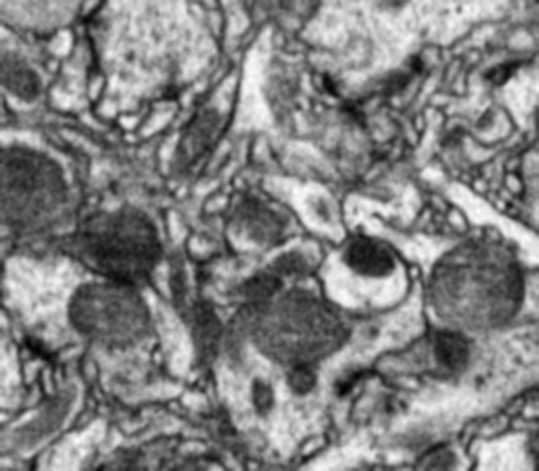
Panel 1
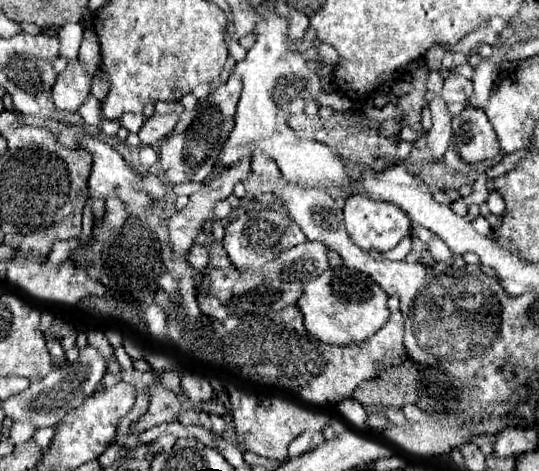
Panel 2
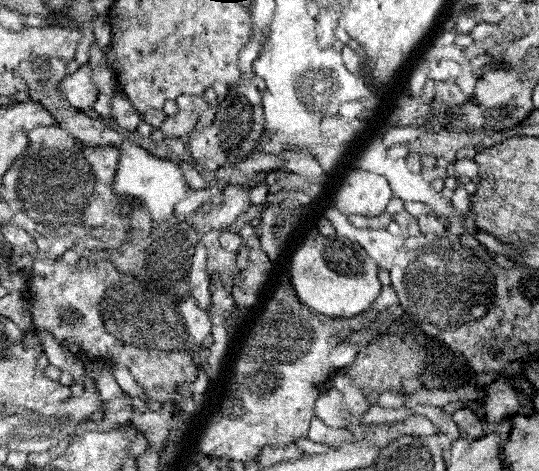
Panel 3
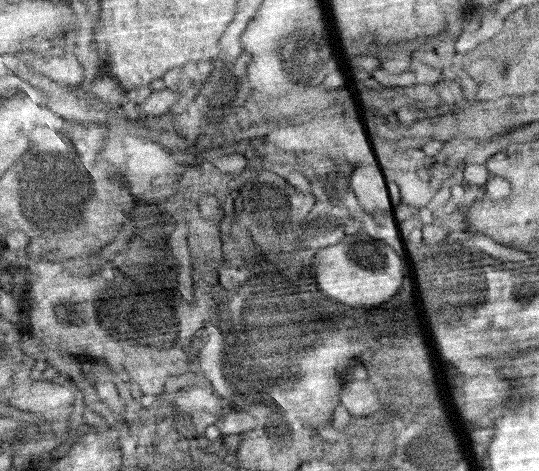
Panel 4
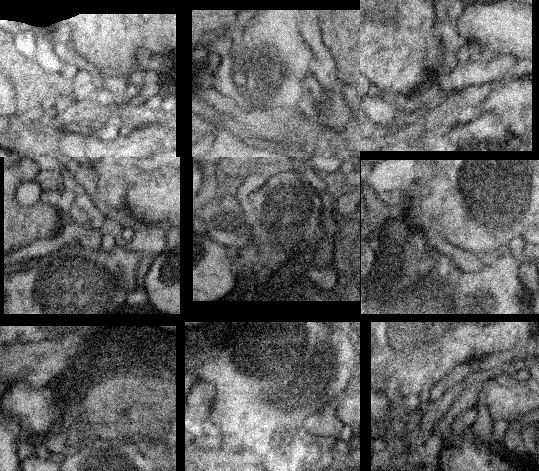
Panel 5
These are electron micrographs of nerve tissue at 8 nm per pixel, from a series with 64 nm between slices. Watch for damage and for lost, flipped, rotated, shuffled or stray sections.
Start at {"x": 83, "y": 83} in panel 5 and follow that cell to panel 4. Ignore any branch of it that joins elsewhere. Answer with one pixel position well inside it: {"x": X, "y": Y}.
{"x": 427, "y": 76}

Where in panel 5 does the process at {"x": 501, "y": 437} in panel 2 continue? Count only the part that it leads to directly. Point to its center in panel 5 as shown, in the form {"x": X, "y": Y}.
{"x": 37, "y": 405}

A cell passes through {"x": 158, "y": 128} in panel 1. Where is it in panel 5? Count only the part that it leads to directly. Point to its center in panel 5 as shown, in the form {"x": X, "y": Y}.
{"x": 382, "y": 113}

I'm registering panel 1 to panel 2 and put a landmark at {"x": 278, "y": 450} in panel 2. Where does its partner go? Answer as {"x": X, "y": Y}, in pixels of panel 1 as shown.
{"x": 281, "y": 456}

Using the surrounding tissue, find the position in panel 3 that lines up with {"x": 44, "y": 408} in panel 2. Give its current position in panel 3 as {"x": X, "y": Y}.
{"x": 40, "y": 435}

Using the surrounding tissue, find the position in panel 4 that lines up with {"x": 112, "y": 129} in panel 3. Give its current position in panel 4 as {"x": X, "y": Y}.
{"x": 97, "y": 108}

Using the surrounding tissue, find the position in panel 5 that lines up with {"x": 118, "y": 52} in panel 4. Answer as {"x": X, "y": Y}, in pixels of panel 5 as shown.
{"x": 415, "y": 58}

